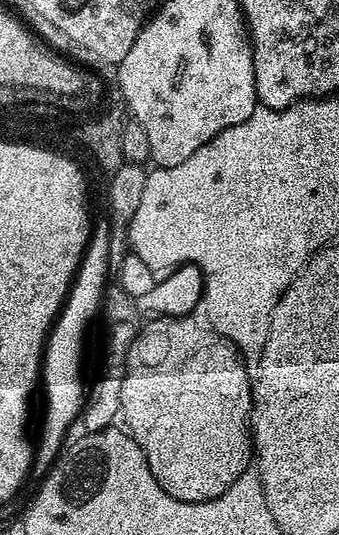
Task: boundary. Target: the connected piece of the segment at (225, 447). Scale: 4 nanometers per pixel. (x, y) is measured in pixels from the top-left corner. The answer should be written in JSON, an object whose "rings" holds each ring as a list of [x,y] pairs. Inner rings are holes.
{"rings":[[[166,317],[149,319],[149,324],[139,329],[132,345],[129,346],[131,363],[128,365],[128,381],[124,384],[124,407],[128,412],[129,423],[133,427],[132,439],[138,442],[142,454],[146,454],[146,462],[150,466],[150,474],[158,478],[158,486],[170,494],[170,498],[178,498],[182,502],[197,504],[218,498],[230,490],[234,481],[246,471],[244,464],[244,452],[251,453],[252,446],[252,380],[245,378],[244,371],[236,360],[235,352],[229,348],[229,344],[220,340],[219,336],[204,332],[196,324],[185,321],[184,317]]]}

